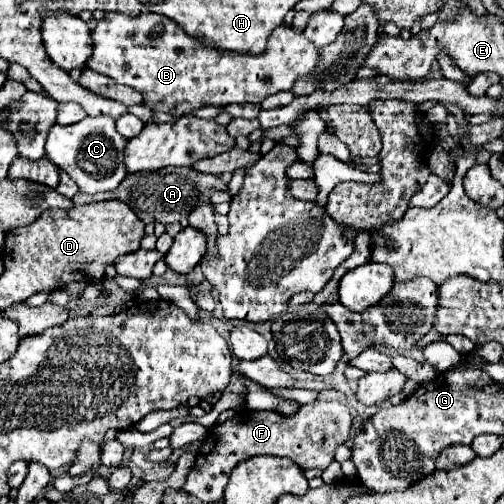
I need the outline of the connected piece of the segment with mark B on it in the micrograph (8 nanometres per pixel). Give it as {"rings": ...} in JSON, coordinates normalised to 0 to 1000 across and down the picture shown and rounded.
{"rings":[[[208,24],[181,63],[185,107],[173,119],[173,135],[224,155],[228,163],[252,167],[284,190],[284,210],[304,222],[327,222],[339,230],[371,230],[407,210],[450,210],[470,202],[518,206],[530,190],[558,179],[577,179],[581,167],[617,147],[633,123],[633,95],[601,75],[601,60],[585,60],[577,48],[550,52],[536,69],[526,103],[518,107],[462,107],[454,99],[415,95],[399,79],[363,63],[363,56],[339,36],[308,24],[284,24],[268,36],[236,24]]]}

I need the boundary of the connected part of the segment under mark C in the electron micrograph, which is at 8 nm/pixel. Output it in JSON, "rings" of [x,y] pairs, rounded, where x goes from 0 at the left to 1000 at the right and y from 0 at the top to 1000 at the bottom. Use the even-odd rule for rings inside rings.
{"rings":[[[204,226],[196,234],[173,230],[161,242],[141,250],[117,250],[109,242],[93,266],[89,310],[105,325],[113,325],[121,337],[129,337],[145,353],[145,361],[157,369],[161,381],[192,385],[192,381],[232,373],[236,361],[248,353],[252,345],[244,329],[248,290],[252,290],[252,274],[244,274],[228,258],[228,238]]]}

